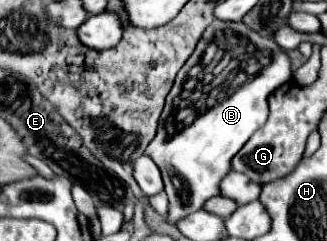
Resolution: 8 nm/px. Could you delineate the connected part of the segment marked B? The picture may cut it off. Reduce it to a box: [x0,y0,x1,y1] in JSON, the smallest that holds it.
[147,19,291,225]

